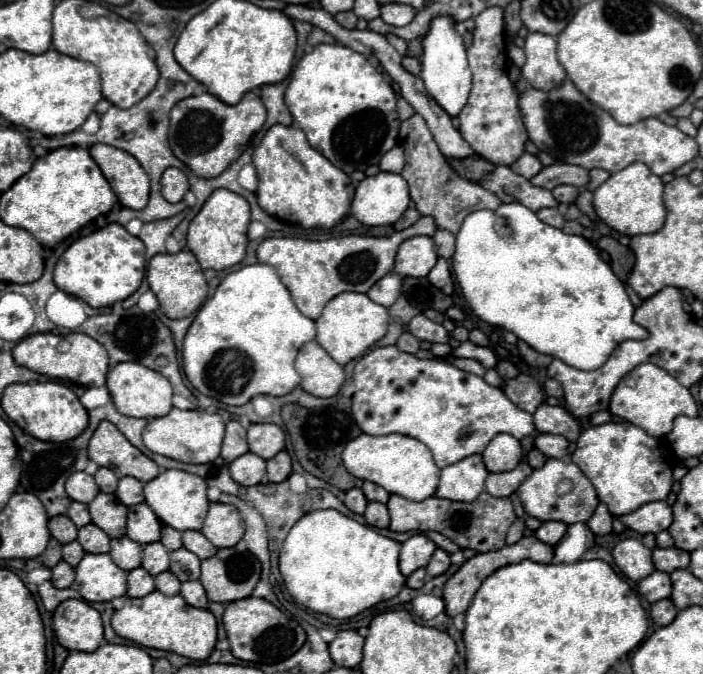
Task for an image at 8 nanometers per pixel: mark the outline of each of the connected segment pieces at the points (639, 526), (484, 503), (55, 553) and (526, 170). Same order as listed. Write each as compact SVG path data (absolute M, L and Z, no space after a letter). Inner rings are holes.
M649 502L621 516L621 522L639 534L659 534L671 526L673 514L667 502Z
M481 492L477 500L465 504L465 502L451 502L437 496L431 496L423 502L411 502L403 496L393 494L387 502L389 514L391 514L391 530L393 532L427 532L437 530L457 542L459 548L471 548L477 552L491 552L505 546L505 534L509 526L515 522L513 504L509 498L495 498L487 492Z
M51 538L51 542L47 544L47 550L39 556L41 558L41 562L47 566L47 568L53 568L59 560L61 560L61 544L55 540L55 538Z
M525 152L517 162L511 164L511 170L515 170L517 174L521 174L525 178L533 178L541 168L543 168L541 162L533 154L529 154L529 152Z

